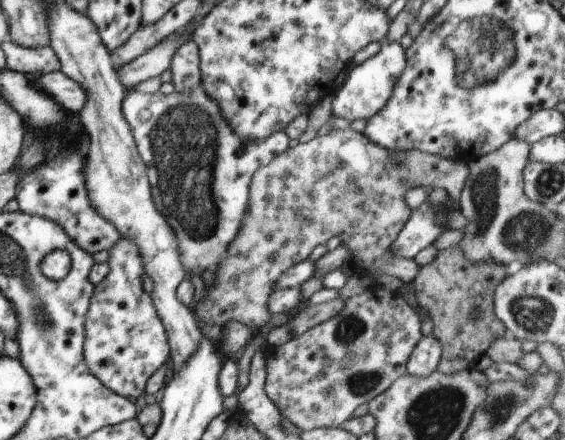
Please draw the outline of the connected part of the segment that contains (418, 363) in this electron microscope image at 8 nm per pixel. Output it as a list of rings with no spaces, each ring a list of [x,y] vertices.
[[[434,335],[421,337],[407,361],[407,373],[415,376],[427,376],[438,369],[441,360],[442,345]]]

